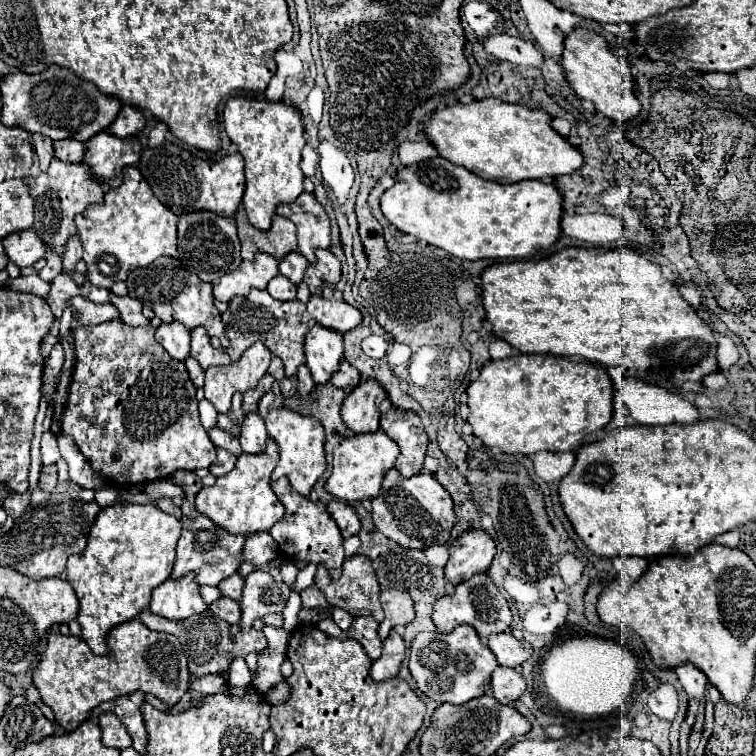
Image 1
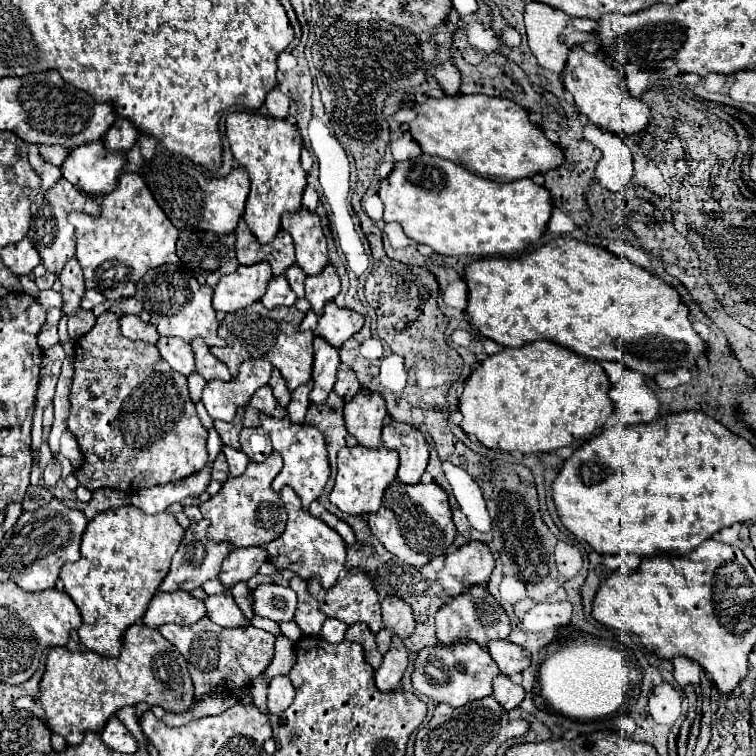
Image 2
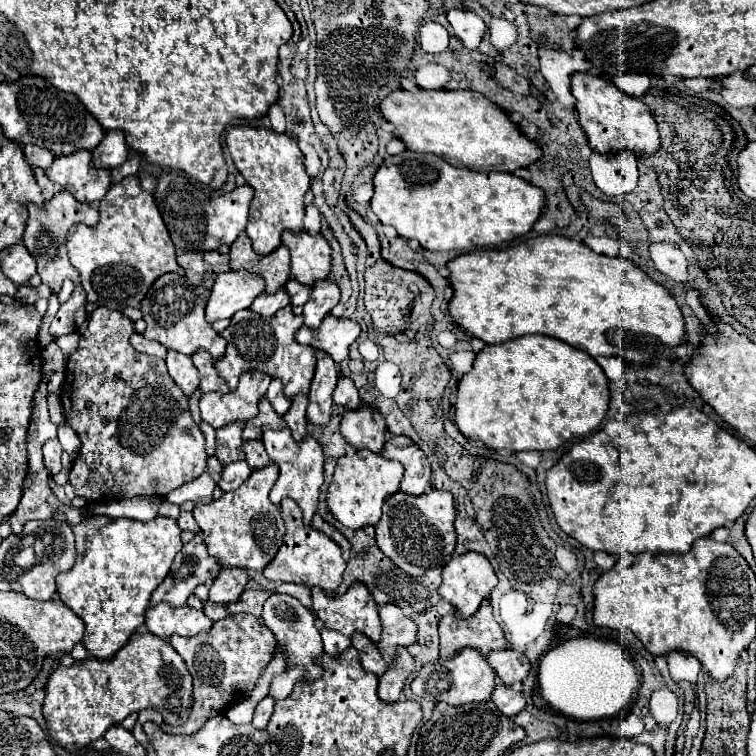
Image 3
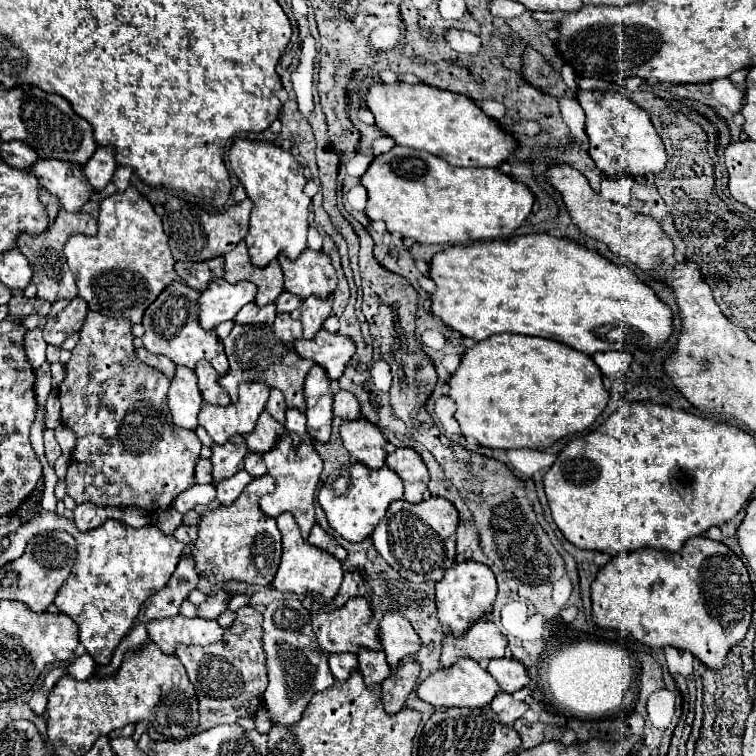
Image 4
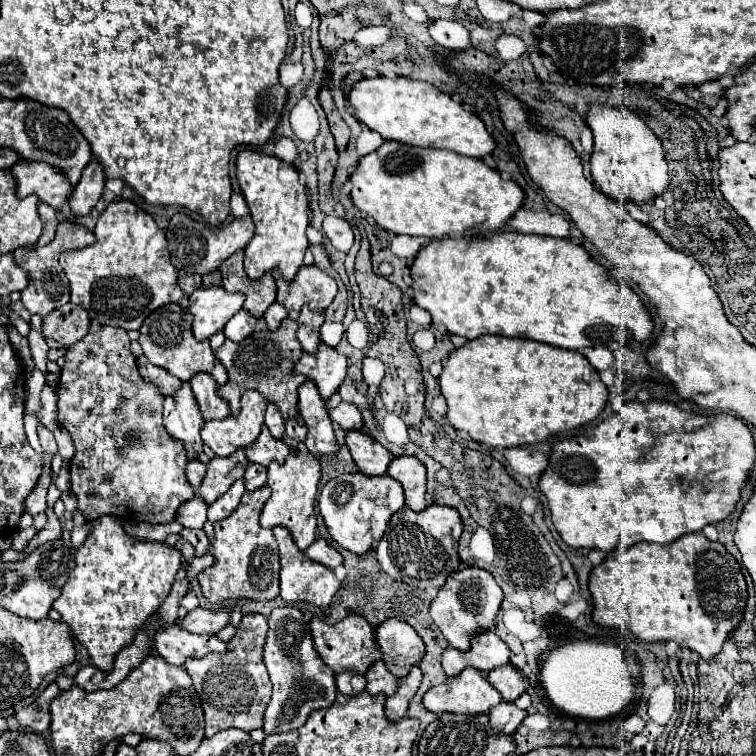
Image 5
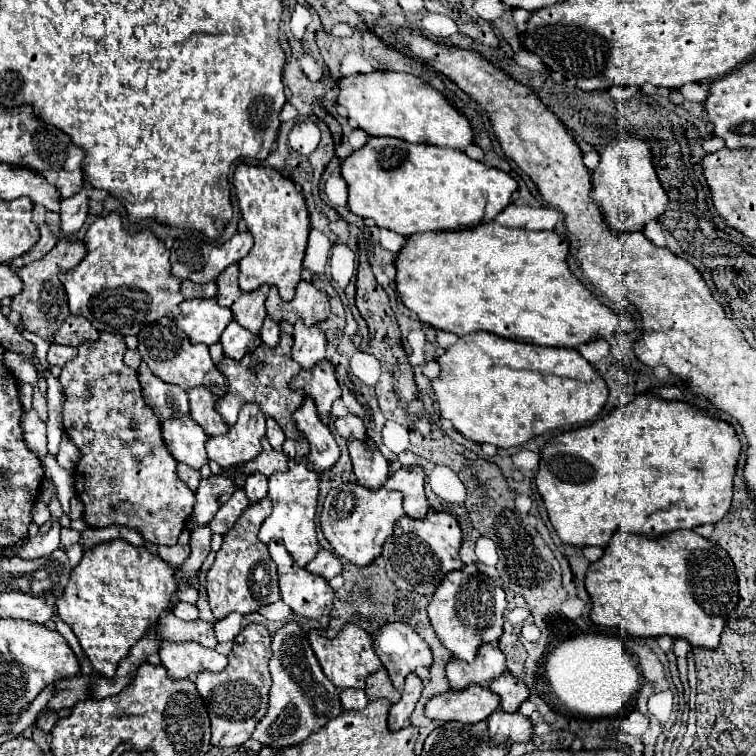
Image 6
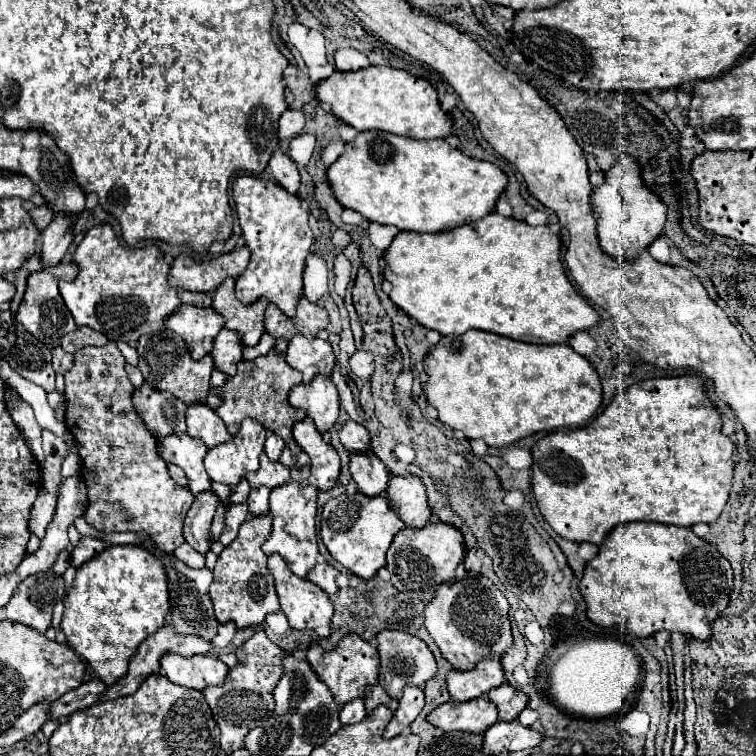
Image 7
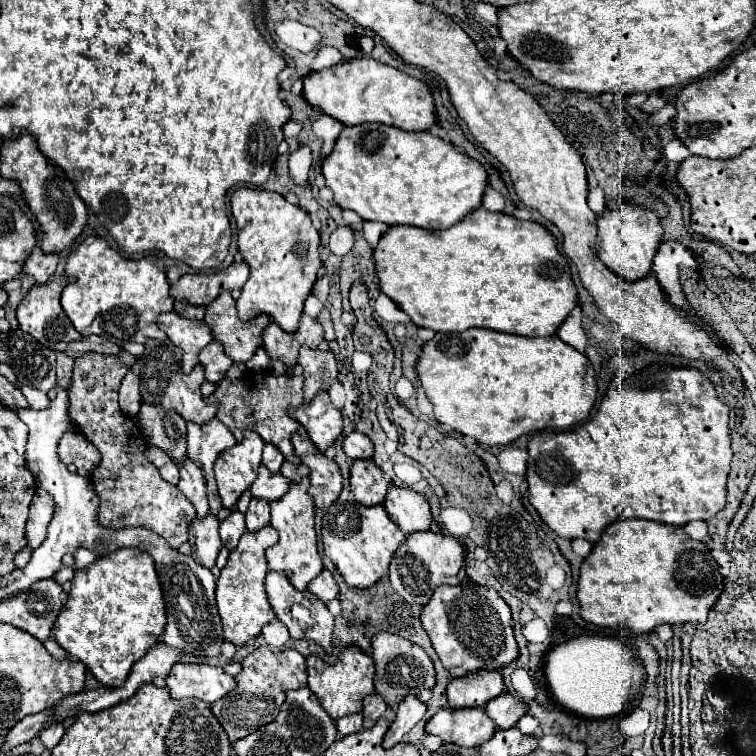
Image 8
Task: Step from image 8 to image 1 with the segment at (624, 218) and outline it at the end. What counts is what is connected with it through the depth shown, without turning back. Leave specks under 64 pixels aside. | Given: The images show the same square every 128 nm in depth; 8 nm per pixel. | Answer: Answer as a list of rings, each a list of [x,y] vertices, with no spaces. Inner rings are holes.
[[[574,28],[568,38],[564,40],[564,52],[562,52],[562,68],[566,72],[566,78],[574,86],[576,94],[582,100],[590,100],[596,108],[596,112],[602,112],[606,118],[624,124],[632,120],[640,112],[640,102],[634,96],[634,78],[630,74],[630,64],[626,56],[616,56],[612,52],[612,46],[594,30],[588,28]]]

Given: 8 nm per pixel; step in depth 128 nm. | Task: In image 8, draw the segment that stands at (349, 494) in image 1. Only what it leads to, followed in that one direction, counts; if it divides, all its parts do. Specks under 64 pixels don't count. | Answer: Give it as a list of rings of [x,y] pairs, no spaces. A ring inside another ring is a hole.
[[[344,502],[330,506],[322,518],[324,554],[334,562],[344,580],[354,588],[368,588],[388,574],[388,564],[394,550],[404,542],[400,526],[390,520],[382,504],[362,506],[358,502]]]

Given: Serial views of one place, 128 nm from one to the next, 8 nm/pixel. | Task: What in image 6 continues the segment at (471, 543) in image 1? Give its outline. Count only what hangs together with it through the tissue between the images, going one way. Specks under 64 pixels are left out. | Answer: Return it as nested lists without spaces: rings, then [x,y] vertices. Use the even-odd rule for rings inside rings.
[[[456,570],[456,572],[448,572],[448,576],[444,576],[442,584],[436,588],[432,602],[428,604],[428,618],[440,642],[454,656],[472,662],[482,642],[498,644],[502,636],[504,608],[506,608],[504,590],[494,586],[486,574],[482,572],[466,574],[464,570]]]

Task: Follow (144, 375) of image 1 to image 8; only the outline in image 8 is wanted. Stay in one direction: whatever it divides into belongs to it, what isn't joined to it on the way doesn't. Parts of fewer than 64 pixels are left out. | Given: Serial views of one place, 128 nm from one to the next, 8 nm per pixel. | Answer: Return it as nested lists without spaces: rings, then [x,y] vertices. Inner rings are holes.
[[[86,352],[74,360],[70,396],[70,420],[92,442],[102,460],[92,472],[92,482],[100,498],[98,520],[100,526],[120,530],[128,526],[142,526],[160,534],[170,548],[176,548],[188,540],[188,524],[196,518],[192,502],[164,478],[158,468],[146,458],[146,440],[140,436],[136,424],[120,410],[118,390],[126,376],[128,366],[116,356],[104,356],[98,352]]]

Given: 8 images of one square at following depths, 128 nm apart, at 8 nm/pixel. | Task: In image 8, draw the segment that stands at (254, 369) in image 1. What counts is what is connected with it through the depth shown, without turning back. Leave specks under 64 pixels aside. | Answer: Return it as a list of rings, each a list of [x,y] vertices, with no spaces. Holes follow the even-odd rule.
[[[248,430],[242,442],[224,450],[216,458],[214,476],[224,508],[234,508],[240,494],[256,480],[262,462],[262,448],[264,440],[260,440],[260,434]]]

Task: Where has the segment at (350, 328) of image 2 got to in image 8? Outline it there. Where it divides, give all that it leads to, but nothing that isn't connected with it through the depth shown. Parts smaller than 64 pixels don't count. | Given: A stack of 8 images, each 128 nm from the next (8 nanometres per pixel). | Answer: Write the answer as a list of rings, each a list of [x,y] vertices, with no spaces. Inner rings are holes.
[[[320,392],[316,400],[290,408],[290,416],[306,426],[310,440],[320,452],[332,446],[342,432],[342,412],[332,406],[328,392]]]

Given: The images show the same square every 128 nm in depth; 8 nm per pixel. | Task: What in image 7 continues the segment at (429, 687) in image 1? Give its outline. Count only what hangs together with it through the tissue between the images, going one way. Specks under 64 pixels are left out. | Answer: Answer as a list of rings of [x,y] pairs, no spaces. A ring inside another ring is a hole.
[[[482,696],[480,700],[468,700],[468,704],[456,704],[454,700],[448,700],[428,714],[428,722],[444,732],[484,732],[498,722],[498,712],[496,704]]]

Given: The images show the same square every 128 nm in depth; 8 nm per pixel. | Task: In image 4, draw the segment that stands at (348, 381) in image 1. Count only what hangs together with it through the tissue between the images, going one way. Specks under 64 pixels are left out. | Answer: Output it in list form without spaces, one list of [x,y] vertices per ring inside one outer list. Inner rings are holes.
[[[338,390],[334,394],[334,414],[344,420],[358,420],[360,418],[360,404],[356,396],[348,390]]]

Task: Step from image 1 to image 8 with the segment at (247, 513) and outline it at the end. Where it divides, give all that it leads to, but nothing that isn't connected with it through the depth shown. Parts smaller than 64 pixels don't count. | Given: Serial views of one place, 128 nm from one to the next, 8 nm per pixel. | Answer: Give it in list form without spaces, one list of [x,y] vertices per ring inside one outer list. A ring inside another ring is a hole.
[[[270,524],[260,528],[260,532],[246,530],[238,546],[230,552],[228,562],[222,568],[220,578],[216,580],[216,606],[222,618],[222,630],[224,630],[222,634],[226,640],[230,640],[236,646],[252,642],[262,632],[262,626],[276,618],[272,606],[268,604],[268,594],[264,588],[264,576],[268,570],[264,552],[276,542],[278,542],[278,534],[276,530],[272,530]]]

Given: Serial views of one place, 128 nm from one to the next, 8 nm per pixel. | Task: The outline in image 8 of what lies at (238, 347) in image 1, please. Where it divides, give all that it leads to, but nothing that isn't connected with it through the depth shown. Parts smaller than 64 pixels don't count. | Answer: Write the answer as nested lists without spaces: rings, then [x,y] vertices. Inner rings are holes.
[[[244,374],[242,378],[236,380],[228,380],[224,378],[218,386],[218,390],[206,400],[208,404],[218,404],[218,412],[216,418],[234,434],[234,438],[240,442],[246,430],[256,430],[264,442],[270,442],[274,446],[280,448],[280,452],[284,454],[284,458],[292,464],[300,464],[300,458],[296,456],[294,448],[292,448],[292,434],[294,432],[302,432],[304,426],[296,424],[296,420],[292,420],[288,416],[288,406],[296,406],[298,402],[302,402],[302,376],[260,376],[260,374]]]

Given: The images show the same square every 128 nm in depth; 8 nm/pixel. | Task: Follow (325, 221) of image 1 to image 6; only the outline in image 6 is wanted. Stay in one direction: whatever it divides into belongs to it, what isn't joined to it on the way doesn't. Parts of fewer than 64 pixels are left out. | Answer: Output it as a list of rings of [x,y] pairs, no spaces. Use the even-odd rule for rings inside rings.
[[[300,280],[300,284],[296,286],[294,300],[284,302],[284,300],[280,300],[280,294],[276,292],[276,288],[270,286],[266,310],[276,322],[288,320],[294,324],[298,318],[302,318],[306,326],[312,326],[312,324],[318,324],[328,318],[330,296],[324,290],[316,288],[312,282]]]

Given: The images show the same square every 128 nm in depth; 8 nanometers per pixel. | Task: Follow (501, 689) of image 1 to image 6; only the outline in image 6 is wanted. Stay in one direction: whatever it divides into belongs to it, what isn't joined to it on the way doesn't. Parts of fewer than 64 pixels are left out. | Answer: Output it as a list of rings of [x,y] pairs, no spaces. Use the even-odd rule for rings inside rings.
[[[498,708],[488,718],[488,732],[494,744],[514,744],[514,742],[528,742],[532,732],[530,718],[522,716],[520,712],[504,712]]]

